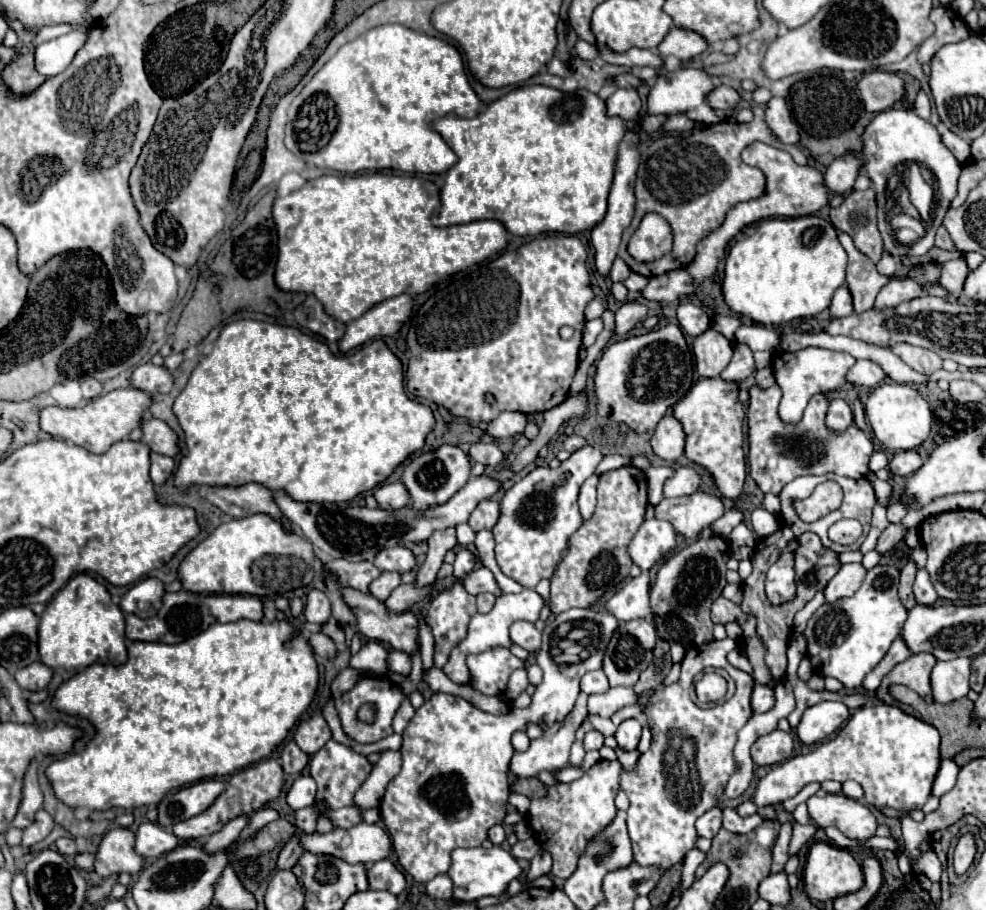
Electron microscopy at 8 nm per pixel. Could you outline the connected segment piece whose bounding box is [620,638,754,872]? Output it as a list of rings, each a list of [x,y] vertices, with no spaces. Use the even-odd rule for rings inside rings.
[[[732,638],[694,646],[682,660],[678,682],[658,688],[642,708],[652,732],[652,746],[648,752],[640,754],[632,770],[624,770],[620,776],[620,788],[630,798],[628,832],[632,838],[634,860],[640,866],[658,866],[666,872],[676,862],[684,860],[686,852],[690,852],[698,840],[694,828],[696,818],[718,804],[728,778],[738,770],[732,748],[738,730],[752,716],[750,694],[754,678],[726,660],[728,652],[734,648],[738,648],[738,642]],[[706,666],[724,668],[736,682],[736,692],[724,704],[702,710],[690,700],[690,684]]]

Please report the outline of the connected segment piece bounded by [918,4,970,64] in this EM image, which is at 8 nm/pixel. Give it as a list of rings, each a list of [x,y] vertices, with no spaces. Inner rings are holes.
[[[936,6],[930,12],[930,20],[934,22],[936,30],[930,38],[926,38],[920,48],[918,48],[918,62],[926,64],[932,60],[932,56],[950,42],[962,42],[970,36],[970,30],[966,26],[966,22],[962,20],[962,16],[952,8],[952,6]]]

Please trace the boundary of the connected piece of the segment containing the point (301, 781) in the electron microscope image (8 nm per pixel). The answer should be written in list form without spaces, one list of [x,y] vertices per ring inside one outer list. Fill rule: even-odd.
[[[300,776],[298,780],[294,780],[292,788],[288,790],[286,802],[292,810],[300,810],[312,806],[314,798],[316,798],[316,782],[310,776]]]

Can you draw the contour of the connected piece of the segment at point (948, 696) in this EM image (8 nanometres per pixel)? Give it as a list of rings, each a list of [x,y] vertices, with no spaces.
[[[970,658],[936,662],[932,670],[932,690],[934,700],[940,704],[948,704],[960,700],[968,694],[968,678],[970,678]]]

